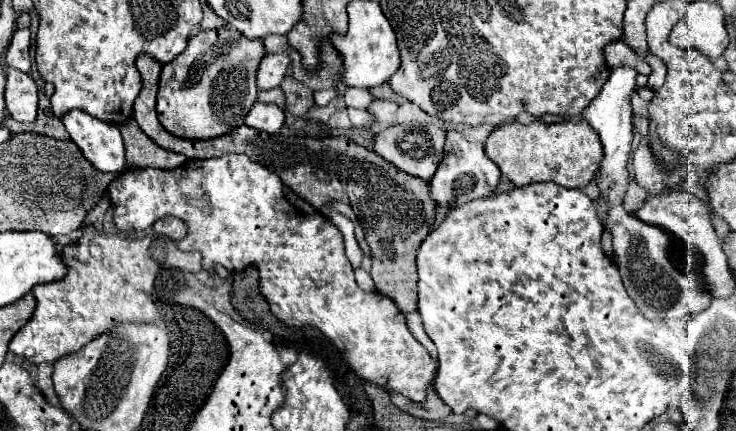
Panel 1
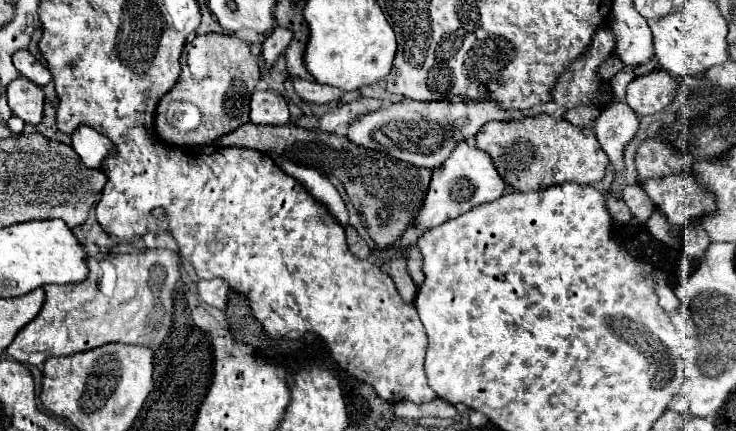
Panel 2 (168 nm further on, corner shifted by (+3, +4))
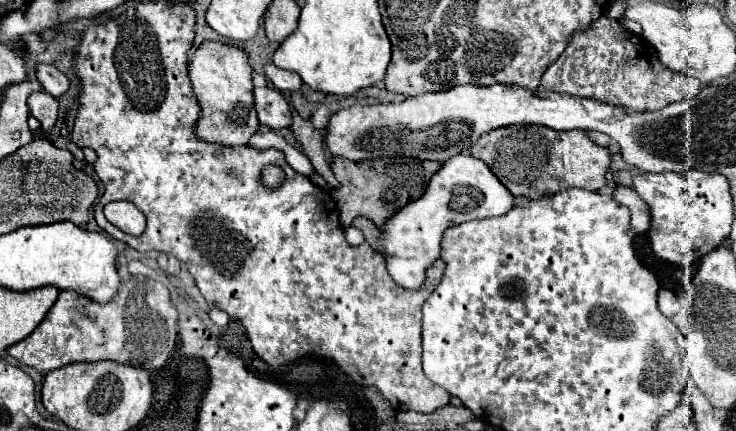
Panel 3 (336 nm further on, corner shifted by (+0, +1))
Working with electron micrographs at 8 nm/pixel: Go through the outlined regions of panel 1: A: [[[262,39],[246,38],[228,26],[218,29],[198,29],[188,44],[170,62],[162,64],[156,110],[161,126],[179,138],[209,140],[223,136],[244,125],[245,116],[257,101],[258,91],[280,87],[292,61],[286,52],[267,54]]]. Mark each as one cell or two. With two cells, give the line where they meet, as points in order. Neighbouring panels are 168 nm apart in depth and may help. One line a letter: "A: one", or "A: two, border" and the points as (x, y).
A: two, border (266, 53), (258, 63), (255, 73), (255, 85), (258, 90)

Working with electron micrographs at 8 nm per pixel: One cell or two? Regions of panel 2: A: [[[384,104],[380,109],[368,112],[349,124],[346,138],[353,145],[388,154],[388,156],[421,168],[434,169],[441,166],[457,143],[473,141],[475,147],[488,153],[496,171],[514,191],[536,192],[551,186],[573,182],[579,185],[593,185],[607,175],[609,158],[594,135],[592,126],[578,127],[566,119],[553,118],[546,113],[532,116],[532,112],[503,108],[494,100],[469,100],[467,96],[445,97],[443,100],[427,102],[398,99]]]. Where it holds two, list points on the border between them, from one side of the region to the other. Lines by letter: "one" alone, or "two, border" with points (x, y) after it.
A: two, border (531, 116), (524, 116), (514, 120), (488, 121), (475, 134), (473, 140)

